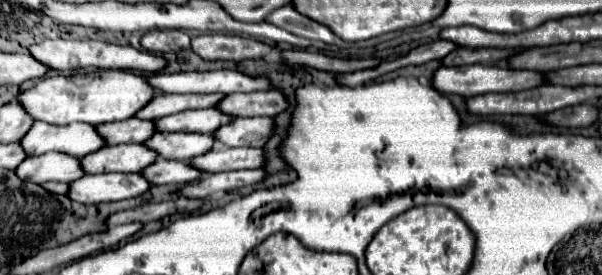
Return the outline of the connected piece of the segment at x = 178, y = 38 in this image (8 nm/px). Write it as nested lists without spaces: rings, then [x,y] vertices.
[[[149,31],[141,39],[141,47],[149,53],[169,53],[189,49],[189,35],[185,31]]]

